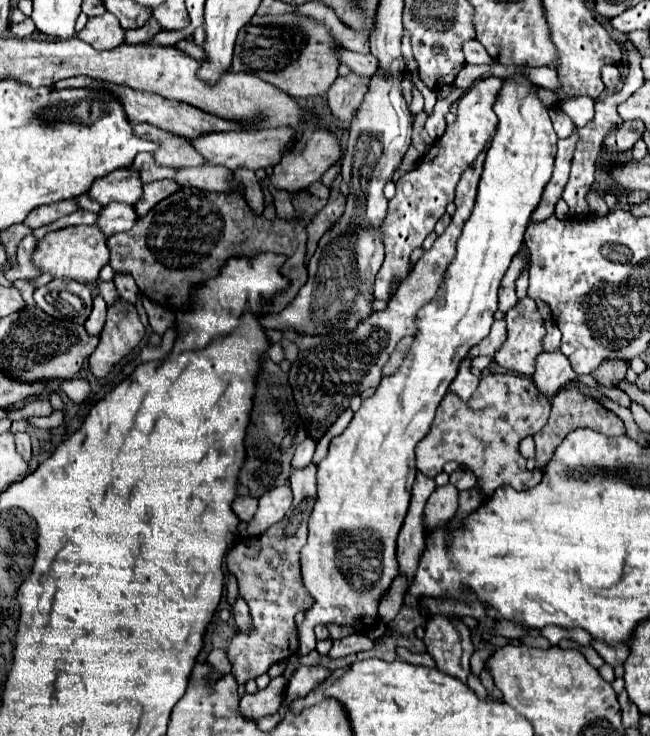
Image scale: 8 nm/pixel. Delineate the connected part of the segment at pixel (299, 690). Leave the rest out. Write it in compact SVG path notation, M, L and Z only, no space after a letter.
M298 666L298 668L294 670L294 674L290 676L290 682L288 682L288 688L286 688L288 700L306 696L306 694L308 694L310 690L314 690L314 686L320 684L328 674L330 674L328 670L318 668L318 666Z

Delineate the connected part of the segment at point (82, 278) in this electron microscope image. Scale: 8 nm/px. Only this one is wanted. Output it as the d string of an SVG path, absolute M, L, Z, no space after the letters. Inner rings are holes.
M70 226L56 232L48 232L32 252L32 264L40 274L50 274L52 278L70 278L78 282L94 282L100 268L108 262L106 238L98 226Z

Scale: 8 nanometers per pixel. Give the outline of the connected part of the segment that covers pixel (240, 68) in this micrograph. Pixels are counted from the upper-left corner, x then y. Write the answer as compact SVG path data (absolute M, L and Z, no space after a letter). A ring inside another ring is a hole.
M284 14L284 16L254 16L254 20L240 30L232 72L252 72L266 82L280 86L292 98L310 98L320 96L338 76L338 58L334 48L340 48L328 34L322 24L312 22L310 18Z

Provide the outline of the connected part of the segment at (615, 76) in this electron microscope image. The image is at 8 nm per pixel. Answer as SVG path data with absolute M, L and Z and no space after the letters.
M604 68L602 70L602 78L604 78L606 88L616 88L620 84L620 72L618 72L618 68Z

